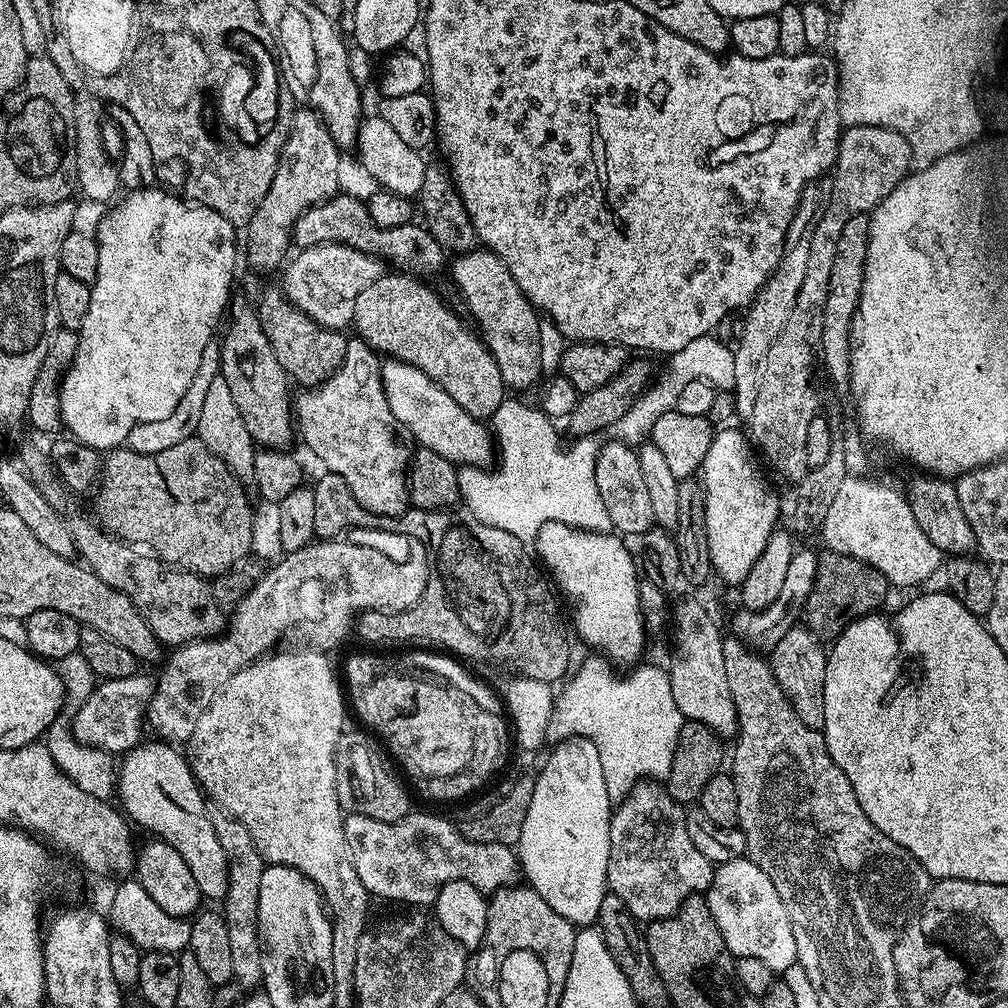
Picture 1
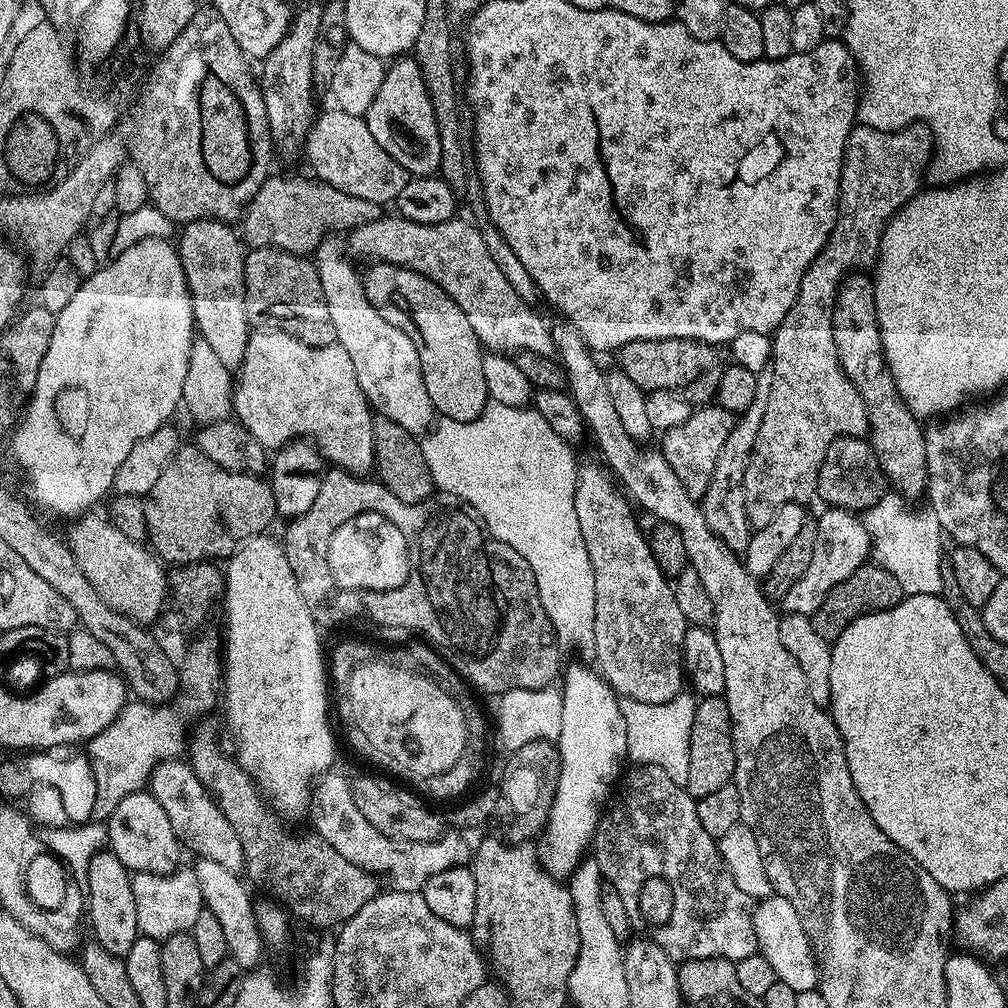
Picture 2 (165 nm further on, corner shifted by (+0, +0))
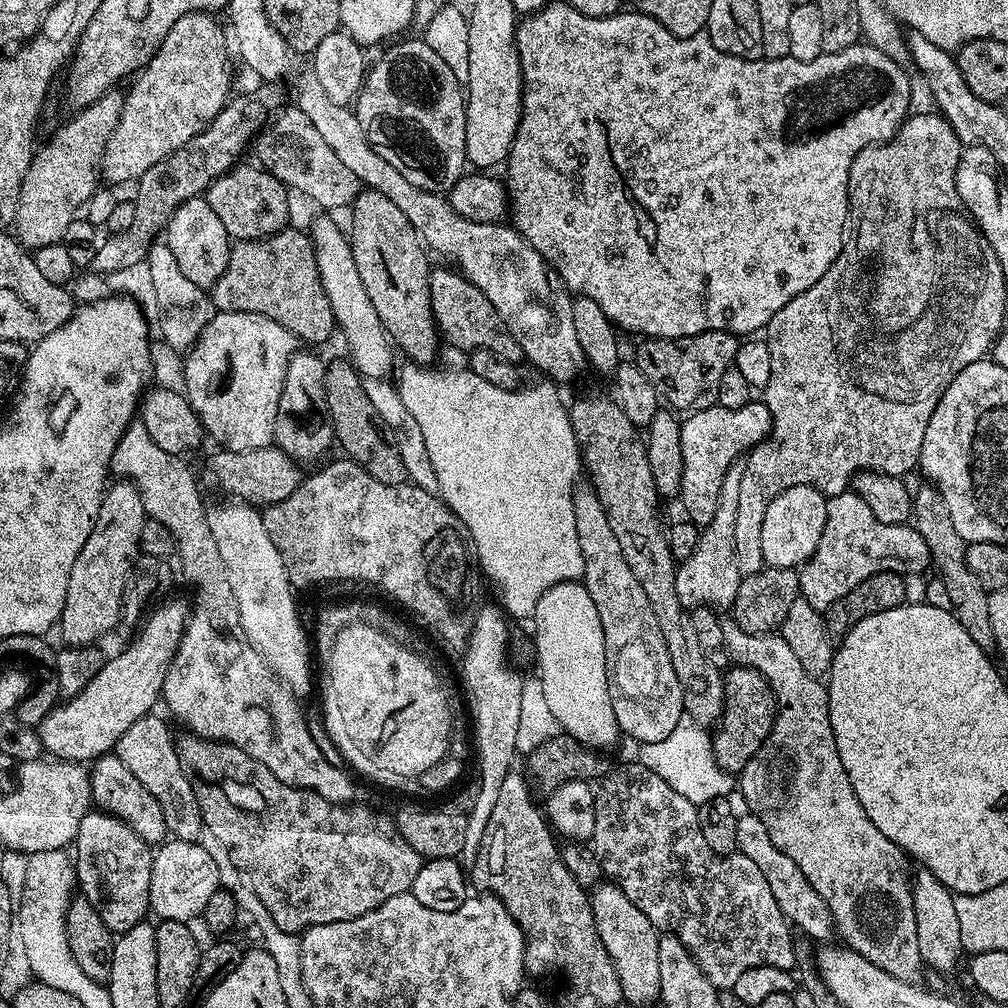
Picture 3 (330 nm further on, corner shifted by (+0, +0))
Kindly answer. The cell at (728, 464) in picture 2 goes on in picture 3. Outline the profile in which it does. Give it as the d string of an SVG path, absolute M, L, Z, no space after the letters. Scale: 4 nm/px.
M743 463L730 466L722 482L722 494L718 494L718 510L714 518L700 528L698 546L688 560L679 561L676 569L676 589L682 606L689 610L709 607L713 610L727 609L738 594L742 573L738 570L736 547L734 546L734 526L738 515L738 489L744 473Z

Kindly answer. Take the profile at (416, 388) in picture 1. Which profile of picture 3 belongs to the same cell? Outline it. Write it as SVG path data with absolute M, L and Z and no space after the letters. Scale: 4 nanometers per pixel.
M320 215L324 216L318 217L310 227L312 249L316 251L319 274L326 290L326 298L330 298L330 306L334 310L339 335L344 335L344 340L348 343L347 355L363 377L374 380L391 377L392 363L395 362L397 353L394 351L392 337L378 318L378 310L374 310L374 302L370 302L370 294L366 294L366 286L362 286L358 266L354 266L352 241L345 229L343 232L328 217L331 215Z

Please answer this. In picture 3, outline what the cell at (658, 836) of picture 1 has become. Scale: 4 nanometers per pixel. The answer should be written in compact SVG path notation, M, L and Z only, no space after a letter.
M639 762L624 764L621 768L616 768L611 772L612 769L603 777L602 783L604 785L598 788L596 813L594 814L594 834L590 841L591 847L595 849L597 860L601 864L603 875L611 883L620 887L622 894L626 894L626 898L630 898L630 902L634 902L634 906L638 906L638 910L642 910L642 914L646 914L646 918L650 918L650 922L657 930L677 936L683 942L686 950L690 950L690 954L698 962L698 966L706 974L706 978L710 978L710 982L717 990L732 989L734 982L738 982L738 977L746 974L746 970L750 970L754 966L778 966L789 970L795 969L797 963L794 935L792 936L793 929L790 927L788 919L782 914L774 894L770 894L770 886L766 882L765 876L762 875L762 870L758 870L758 865L750 862L750 858L746 858L739 850L730 856L714 854L714 850L710 850L706 838L702 838L699 807L686 802L686 798L682 798L682 794L678 794L678 790L674 790L674 786L670 786L670 782L662 782L662 778L658 778L658 774L654 774L654 770L650 770L645 764Z

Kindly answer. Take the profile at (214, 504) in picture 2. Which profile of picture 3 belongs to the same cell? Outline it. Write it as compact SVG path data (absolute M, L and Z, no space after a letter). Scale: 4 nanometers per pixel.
M275 446L255 448L249 452L220 450L217 453L212 460L212 472L216 475L221 490L229 492L232 495L229 497L245 504L253 506L277 504L282 502L282 498L290 498L290 494L294 494L294 490L302 482L299 468L301 465Z

